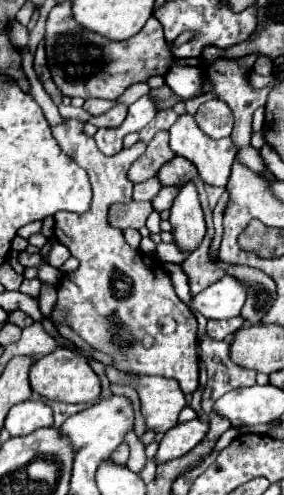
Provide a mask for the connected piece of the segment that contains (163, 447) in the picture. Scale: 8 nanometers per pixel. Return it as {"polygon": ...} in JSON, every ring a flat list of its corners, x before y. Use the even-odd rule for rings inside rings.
{"polygon":[[192,419,186,423,178,423,172,429,168,429,160,441,160,449,158,449,158,461,166,463,170,459,182,457,184,453,188,453,194,445,198,445,204,435,208,431,208,423,200,421,200,419]]}

